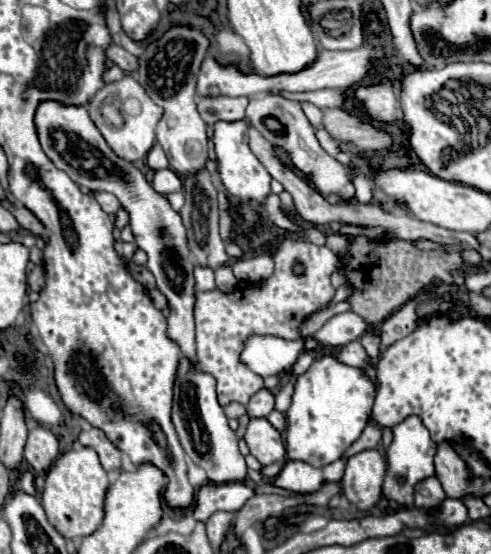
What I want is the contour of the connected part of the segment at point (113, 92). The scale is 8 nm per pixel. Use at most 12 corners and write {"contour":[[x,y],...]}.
{"contour":[[126,75],[90,101],[112,151],[142,161],[164,115]]}

